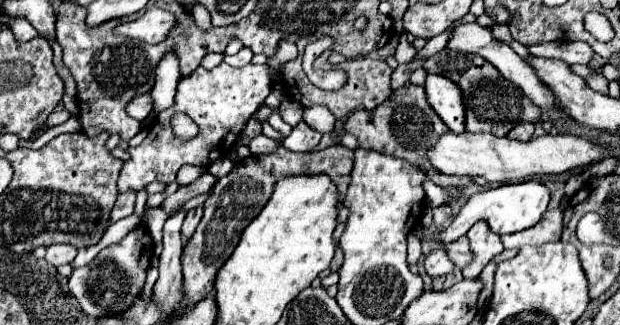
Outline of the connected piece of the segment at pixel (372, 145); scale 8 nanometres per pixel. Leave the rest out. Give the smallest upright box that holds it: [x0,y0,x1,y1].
[345,86,471,186]

